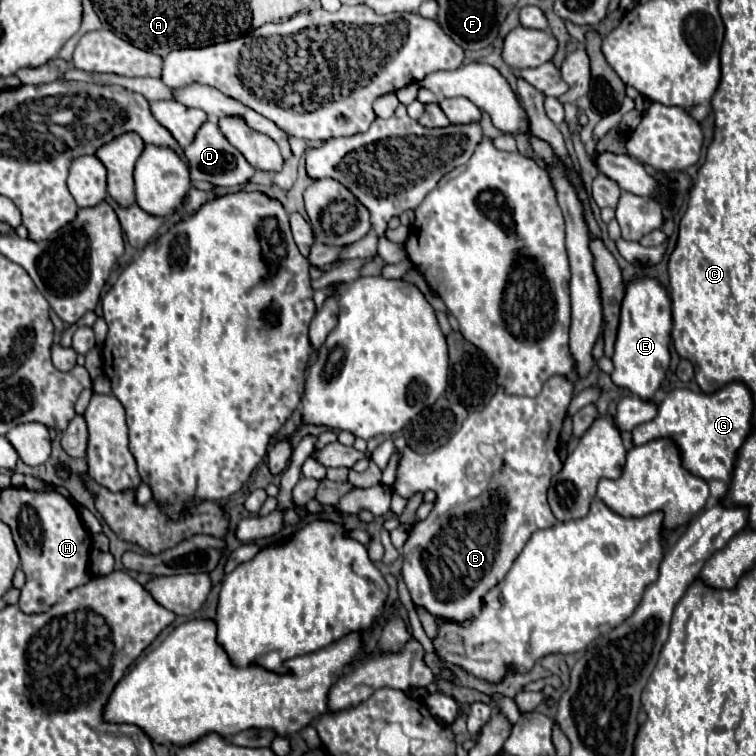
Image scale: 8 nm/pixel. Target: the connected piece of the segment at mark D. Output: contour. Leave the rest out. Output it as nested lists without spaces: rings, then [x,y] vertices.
[[[206,122],[198,130],[194,142],[190,146],[186,146],[184,150],[186,150],[186,158],[188,158],[188,168],[190,168],[192,180],[208,180],[208,182],[212,182],[218,188],[234,188],[234,186],[240,186],[240,184],[248,182],[254,176],[254,168],[226,140],[226,136],[220,132],[216,122]]]

